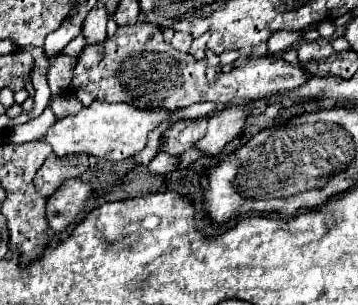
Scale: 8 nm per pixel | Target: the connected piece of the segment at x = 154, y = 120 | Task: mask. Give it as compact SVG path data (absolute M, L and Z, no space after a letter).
M94 101L76 115L56 119L54 125L42 137L42 141L50 143L58 157L88 153L94 157L104 157L106 161L120 161L140 153L146 145L148 133L170 117L172 113L148 113L142 109L134 109L126 103Z

